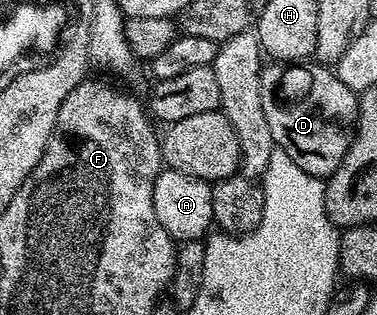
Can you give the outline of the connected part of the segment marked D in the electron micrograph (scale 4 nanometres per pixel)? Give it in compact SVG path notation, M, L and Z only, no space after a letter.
M271 62L264 67L261 74L261 107L265 110L275 147L289 154L289 158L293 158L293 162L297 162L297 166L301 166L305 174L320 178L332 176L341 166L355 136L354 127L359 118L358 95L349 90L345 82L341 82L338 74L327 68L330 67L319 62L295 62L287 67L279 62Z

